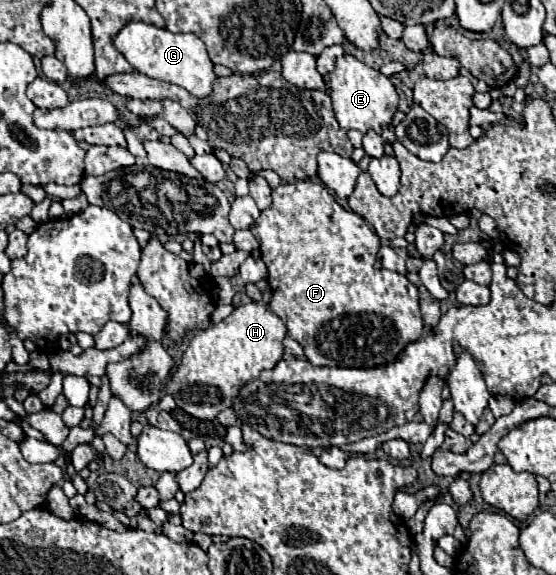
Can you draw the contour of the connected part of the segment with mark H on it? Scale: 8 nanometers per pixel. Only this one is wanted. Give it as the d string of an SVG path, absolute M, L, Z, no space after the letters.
M255 301L239 305L221 323L195 333L181 365L175 369L171 383L167 385L167 393L171 393L177 407L189 415L197 409L199 419L215 419L223 409L233 407L233 399L237 397L241 385L255 381L263 369L273 369L277 361L283 359L285 337L285 323L271 309Z

